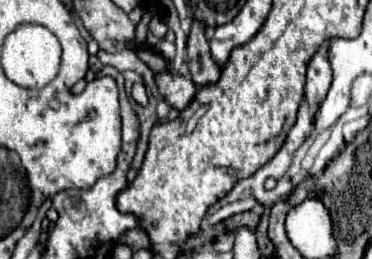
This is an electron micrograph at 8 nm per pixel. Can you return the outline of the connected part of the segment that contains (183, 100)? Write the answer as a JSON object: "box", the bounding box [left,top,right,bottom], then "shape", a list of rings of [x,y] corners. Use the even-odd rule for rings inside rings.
{"box":[155,72,197,112],"shape":[[[169,72],[157,74],[155,82],[157,82],[159,94],[165,98],[165,102],[179,112],[185,110],[197,94],[197,88],[191,80],[185,80],[181,76],[173,76]]]}

